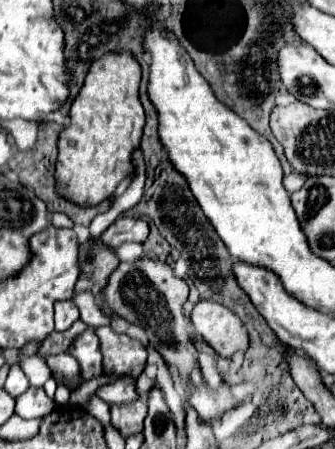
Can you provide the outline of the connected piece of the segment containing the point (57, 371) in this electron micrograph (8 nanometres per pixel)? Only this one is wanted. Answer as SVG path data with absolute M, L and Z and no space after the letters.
M57 354L57 356L45 356L45 364L49 366L53 378L65 380L69 390L75 392L83 380L79 380L79 362L71 354Z

